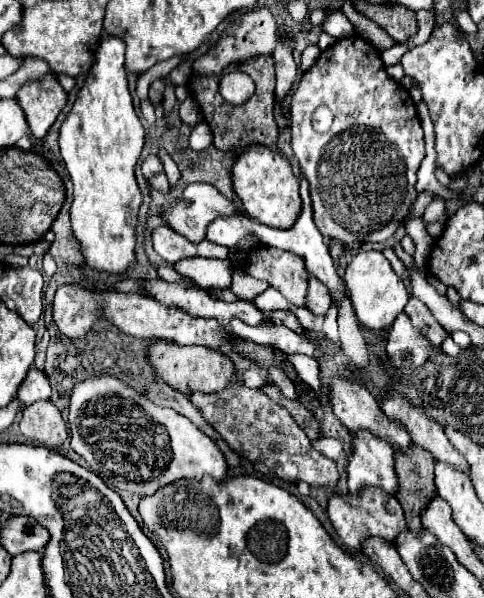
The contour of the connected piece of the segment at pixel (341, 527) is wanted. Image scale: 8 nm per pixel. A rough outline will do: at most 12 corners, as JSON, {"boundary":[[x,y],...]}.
{"boundary":[[384,492],[332,496],[328,516],[356,554],[368,538],[396,546],[408,528]]}

